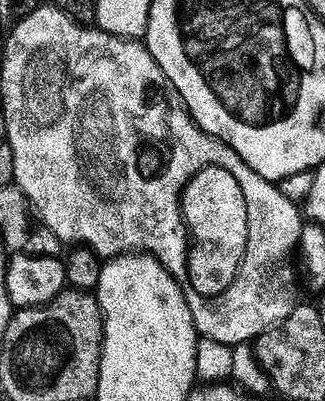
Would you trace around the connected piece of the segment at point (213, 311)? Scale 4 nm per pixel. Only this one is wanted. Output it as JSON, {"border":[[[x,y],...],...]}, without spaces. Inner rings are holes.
{"border":[[[248,168],[239,170],[237,179],[248,211],[246,253],[233,284],[214,300],[205,300],[203,307],[193,312],[195,329],[201,338],[231,347],[251,344],[261,335],[269,334],[300,305],[298,273],[291,257],[299,250],[306,224],[299,204],[282,194],[273,180]]]}

